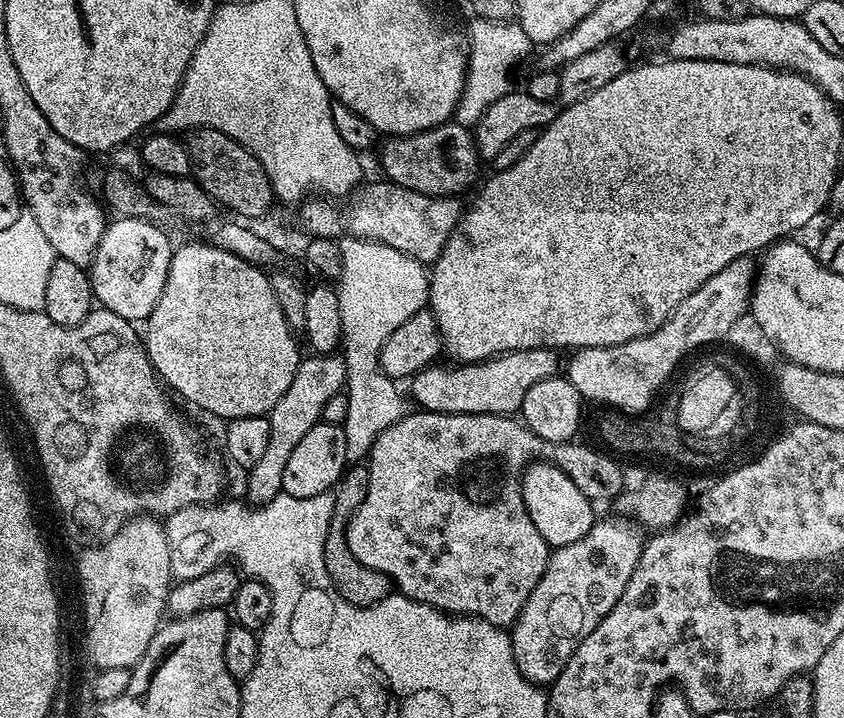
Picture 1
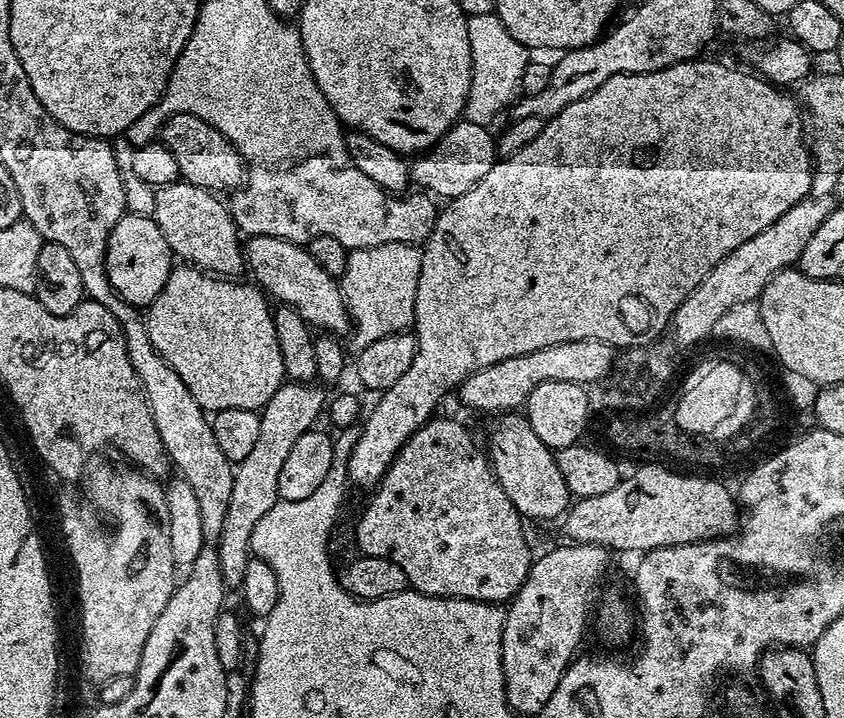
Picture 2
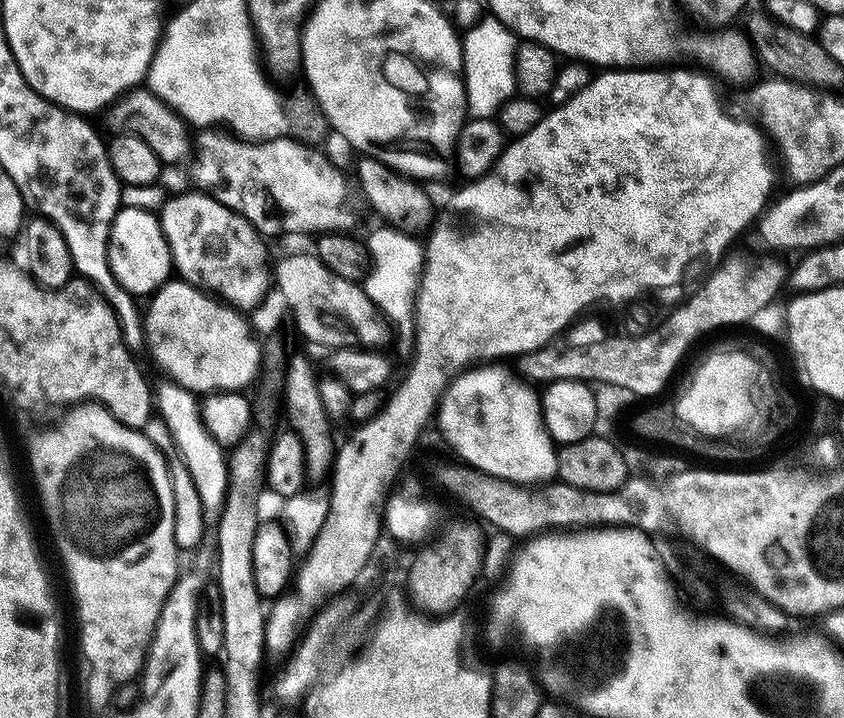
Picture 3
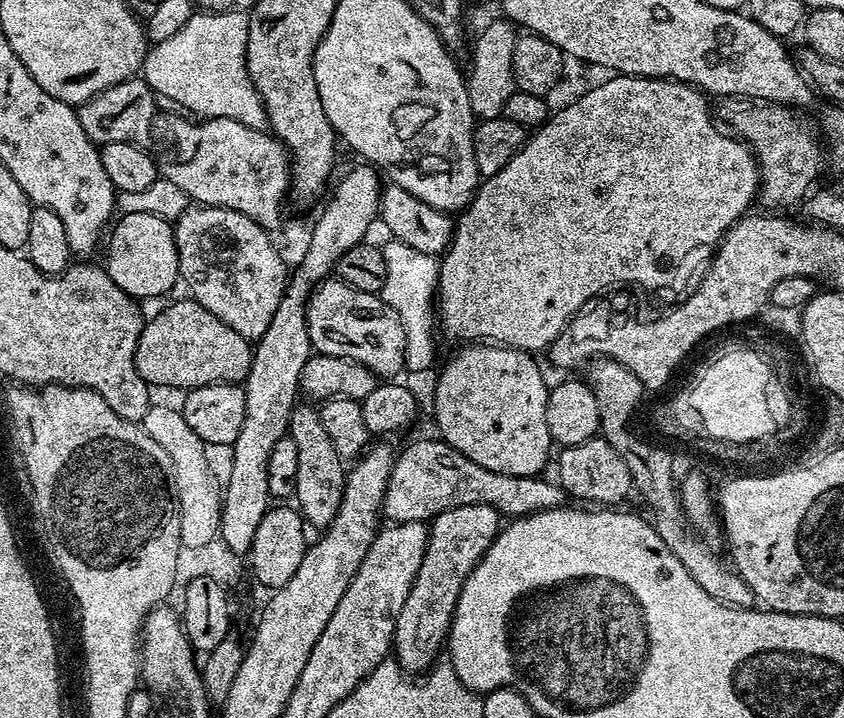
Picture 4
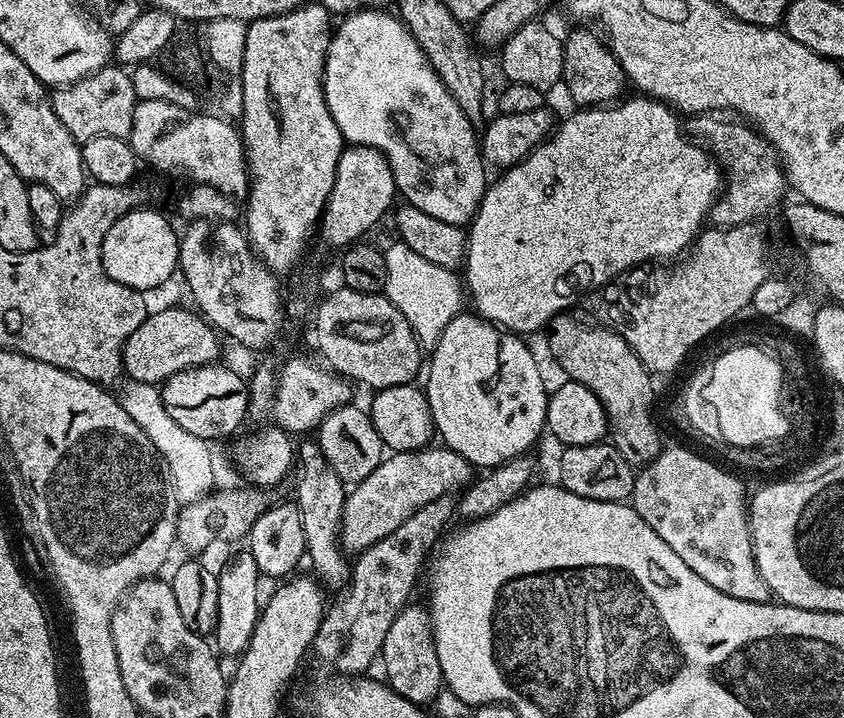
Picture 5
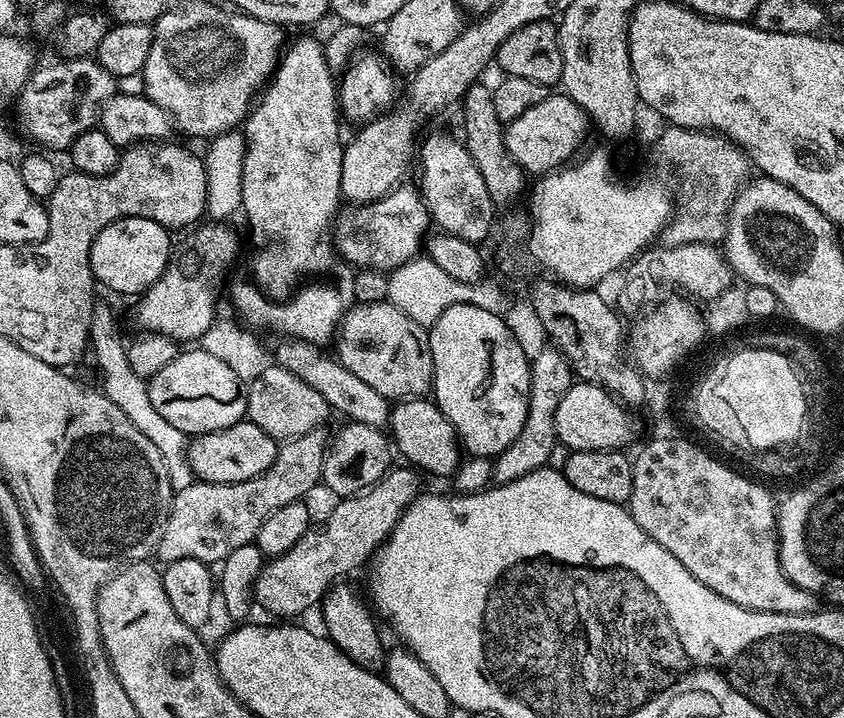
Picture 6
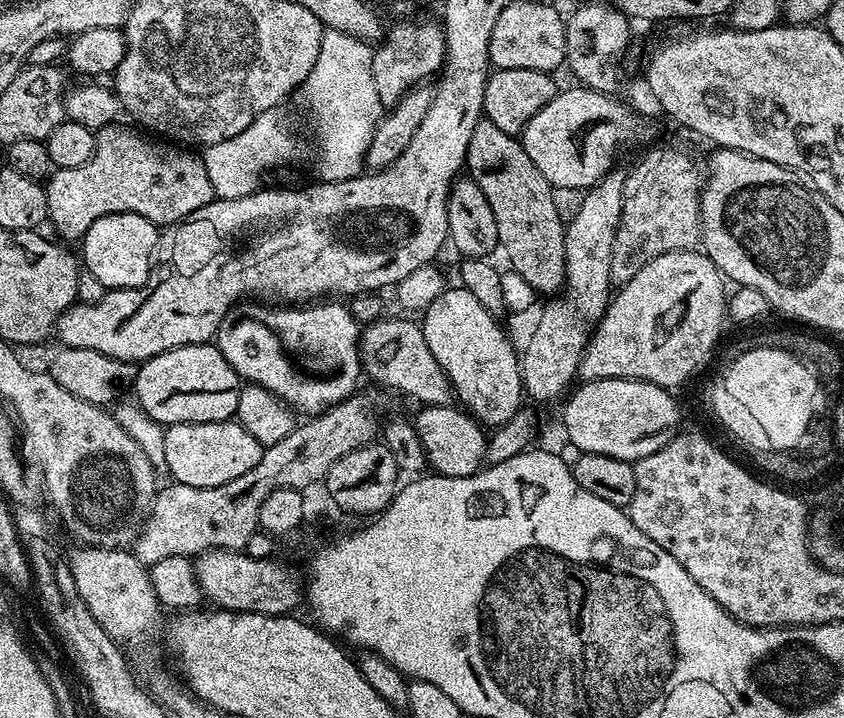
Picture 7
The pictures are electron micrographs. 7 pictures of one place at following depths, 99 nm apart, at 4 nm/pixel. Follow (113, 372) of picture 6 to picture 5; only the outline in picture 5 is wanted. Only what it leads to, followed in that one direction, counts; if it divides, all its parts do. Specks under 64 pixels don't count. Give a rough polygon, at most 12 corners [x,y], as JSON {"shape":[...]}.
{"shape":[[131,381],[123,409],[162,453],[177,496],[207,495],[209,441],[166,413],[157,385]]}

